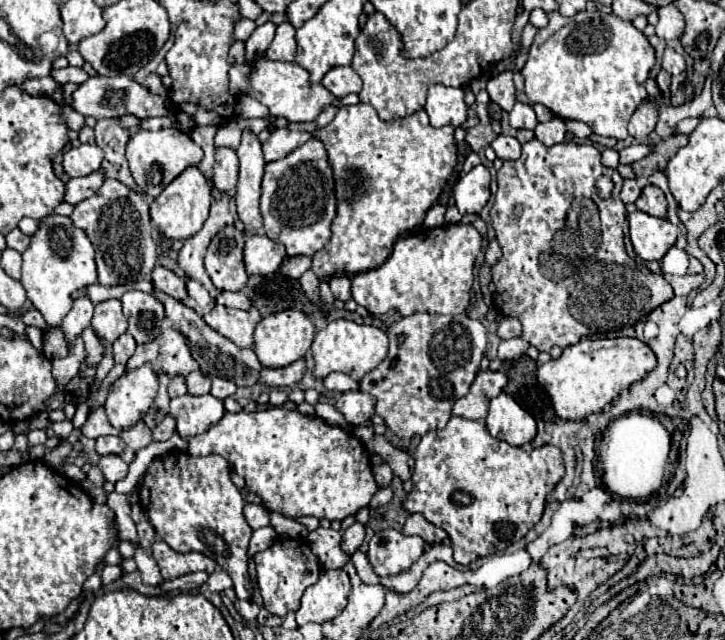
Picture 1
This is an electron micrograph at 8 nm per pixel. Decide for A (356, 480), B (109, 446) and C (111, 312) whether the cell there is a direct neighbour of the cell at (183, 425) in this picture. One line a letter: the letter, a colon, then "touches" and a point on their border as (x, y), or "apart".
A: touches (208, 427)
B: apart
C: apart

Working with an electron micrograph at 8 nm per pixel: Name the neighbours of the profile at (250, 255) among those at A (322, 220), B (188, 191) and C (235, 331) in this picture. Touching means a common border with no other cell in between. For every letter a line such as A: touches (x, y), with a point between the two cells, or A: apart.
A: touches (277, 242)
B: apart
C: apart

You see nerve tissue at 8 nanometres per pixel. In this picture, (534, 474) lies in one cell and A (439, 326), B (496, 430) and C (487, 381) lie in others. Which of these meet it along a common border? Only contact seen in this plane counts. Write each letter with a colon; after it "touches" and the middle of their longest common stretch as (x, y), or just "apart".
A: touches (437, 428)
B: touches (494, 436)
C: touches (468, 418)

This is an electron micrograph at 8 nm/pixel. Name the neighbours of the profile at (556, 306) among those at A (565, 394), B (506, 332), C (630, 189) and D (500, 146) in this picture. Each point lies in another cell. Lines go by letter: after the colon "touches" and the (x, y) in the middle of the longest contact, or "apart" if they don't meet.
A: touches (581, 338)
B: touches (518, 320)
C: touches (619, 193)
D: touches (518, 157)

